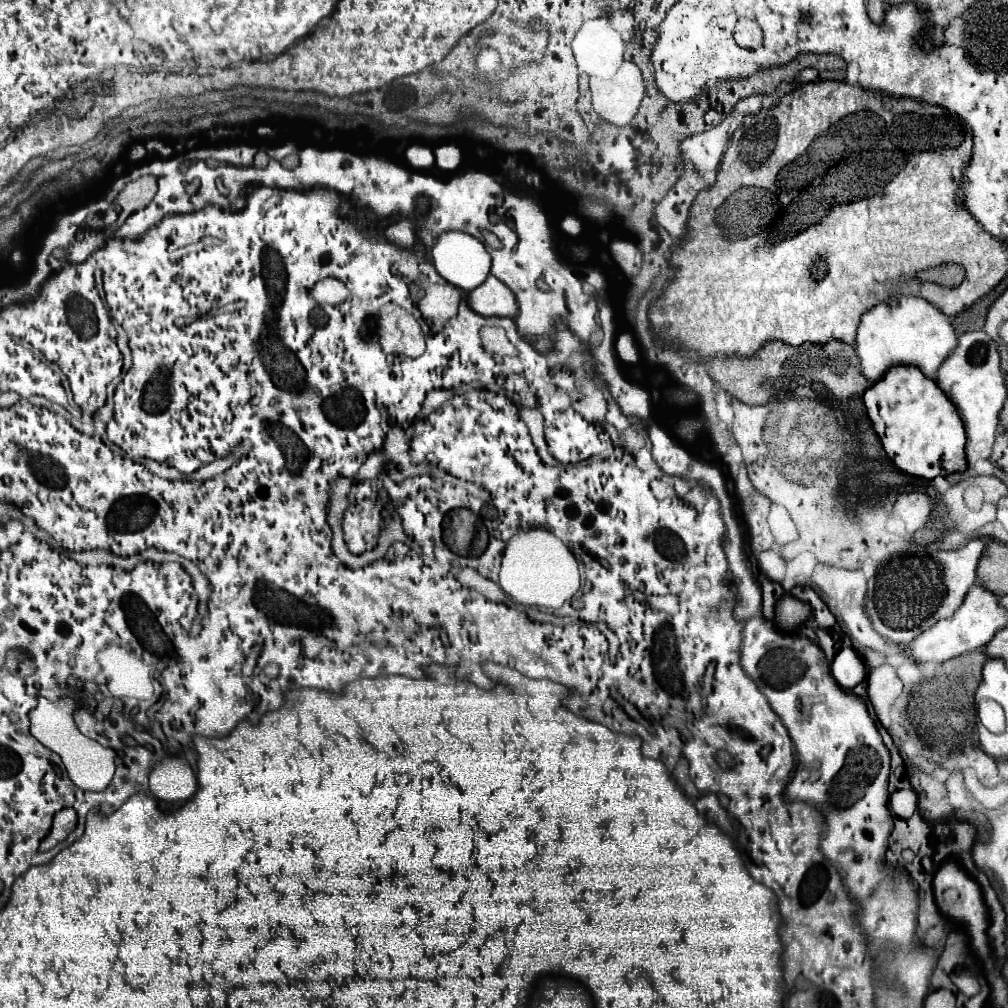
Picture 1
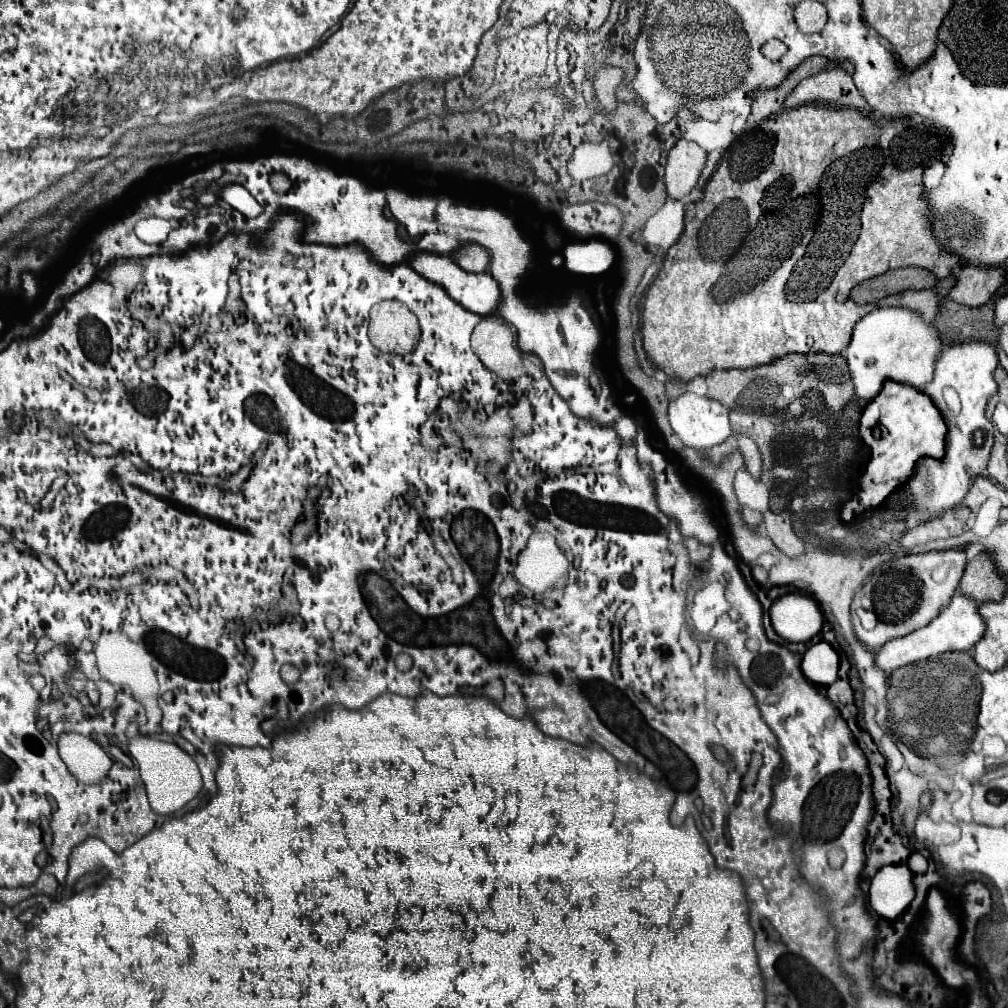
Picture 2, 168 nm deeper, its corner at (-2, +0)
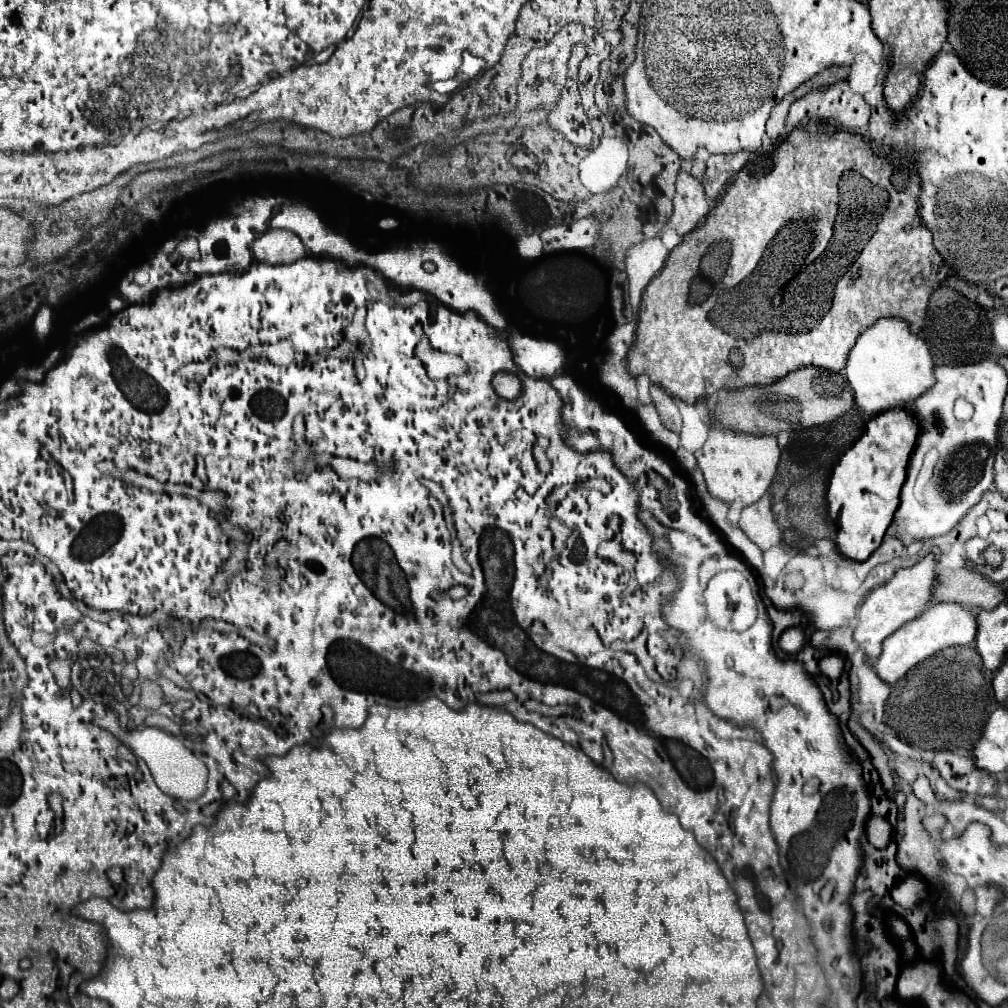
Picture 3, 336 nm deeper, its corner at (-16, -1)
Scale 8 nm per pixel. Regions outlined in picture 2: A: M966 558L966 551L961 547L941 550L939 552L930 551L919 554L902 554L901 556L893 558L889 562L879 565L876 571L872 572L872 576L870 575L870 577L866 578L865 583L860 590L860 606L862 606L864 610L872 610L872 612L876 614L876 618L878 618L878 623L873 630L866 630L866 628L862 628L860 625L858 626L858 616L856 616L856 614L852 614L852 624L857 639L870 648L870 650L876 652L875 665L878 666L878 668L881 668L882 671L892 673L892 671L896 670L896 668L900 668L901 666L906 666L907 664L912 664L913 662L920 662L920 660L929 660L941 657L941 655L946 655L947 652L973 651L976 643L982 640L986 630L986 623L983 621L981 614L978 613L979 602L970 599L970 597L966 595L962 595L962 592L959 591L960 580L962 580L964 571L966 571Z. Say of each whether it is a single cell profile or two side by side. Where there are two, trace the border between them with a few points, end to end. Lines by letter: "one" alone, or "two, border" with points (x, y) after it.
A: two, border (958, 591), (926, 625), (918, 627), (906, 635), (888, 640), (876, 652)

